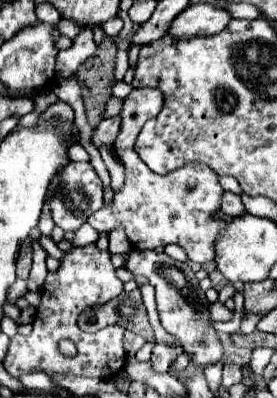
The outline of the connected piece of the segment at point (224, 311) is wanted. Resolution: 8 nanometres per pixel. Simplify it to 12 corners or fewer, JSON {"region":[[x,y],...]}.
{"region":[[219,301],[209,305],[213,321],[231,321],[233,313]]}

